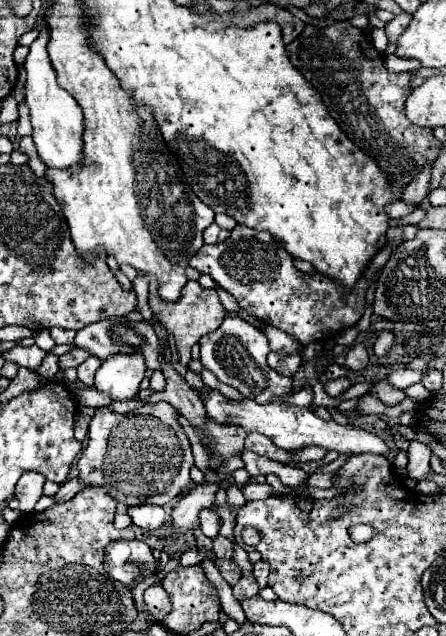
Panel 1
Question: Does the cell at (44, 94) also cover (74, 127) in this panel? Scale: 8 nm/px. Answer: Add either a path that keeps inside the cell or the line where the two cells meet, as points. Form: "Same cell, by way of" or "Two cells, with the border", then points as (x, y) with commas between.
Same cell, by way of (56, 112)

